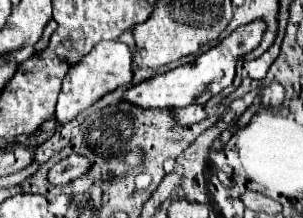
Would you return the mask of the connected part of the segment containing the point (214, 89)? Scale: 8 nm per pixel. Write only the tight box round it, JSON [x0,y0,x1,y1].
[124,19,266,109]

